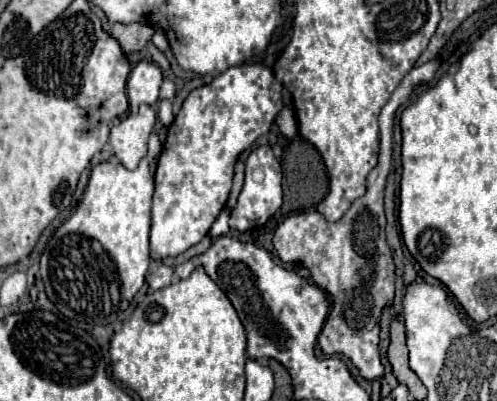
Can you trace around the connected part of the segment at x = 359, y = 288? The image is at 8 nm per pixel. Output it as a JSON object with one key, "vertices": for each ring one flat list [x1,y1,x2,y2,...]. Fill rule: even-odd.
{"vertices":[[439,57,427,61,427,63,419,65,419,67,413,67,403,77,403,81,393,91,393,95,387,101,387,105,383,107,383,111,379,115,379,129,381,129,379,131,379,137,381,137,379,163,367,177,367,193,363,197,355,199,351,203,351,207,347,209,347,213,335,223,325,221,321,217,321,213,317,213,317,211,297,212,287,216,281,222,281,225,277,226,275,237,273,237,273,247,275,247,277,255,281,257,281,261,299,261,299,263,303,263,311,271,313,283,321,291,325,291,329,295,329,299,331,299,325,325,323,325,323,329,319,333,319,347,321,347,321,351,327,353,327,355,333,355,333,353,345,355,359,369,359,373,367,381,373,381,373,379,383,375,383,365,379,361,379,347,377,347,379,345,379,315,381,315,383,307,389,305,391,299,393,299,393,281,395,281,393,255,391,255,391,249,389,249,389,245,385,241,385,211,383,211,383,191,385,191,389,169,391,169,391,153,393,153,391,151,393,149,393,117,395,117,395,111,409,99,413,89,417,85,429,83,435,77,439,67,441,67,441,59]]}

